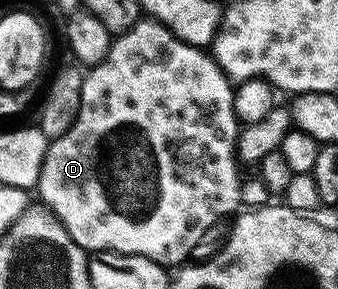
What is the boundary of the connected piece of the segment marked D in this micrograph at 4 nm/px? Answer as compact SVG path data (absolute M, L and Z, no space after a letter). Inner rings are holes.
M148 17L142 18L130 31L116 36L110 42L109 53L104 61L96 64L86 74L81 94L81 108L71 129L67 129L67 133L52 140L45 154L43 169L36 186L36 190L41 191L40 202L53 211L67 231L71 233L74 241L80 247L84 247L86 252L116 251L118 255L142 255L144 259L150 259L162 265L184 264L188 260L185 258L200 245L201 238L212 229L215 223L220 221L221 215L231 214L232 216L241 207L241 179L239 174L237 175L239 164L235 154L239 124L237 115L233 112L233 92L234 88L230 80L222 74L212 54L192 47L181 39L176 39L162 23L154 23ZM173 147L181 147L182 153L190 155L193 160L183 160L181 168L177 164L177 155L173 152ZM184 170L193 170L193 183L185 176Z

